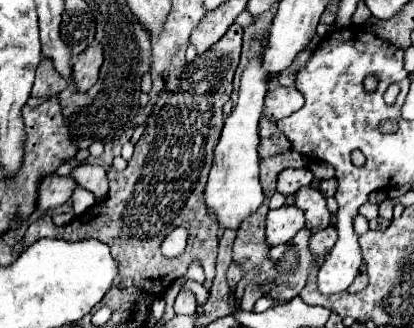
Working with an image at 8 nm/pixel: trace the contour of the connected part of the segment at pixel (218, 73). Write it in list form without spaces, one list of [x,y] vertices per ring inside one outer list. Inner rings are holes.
[[[233,24],[229,30],[227,30],[227,34],[215,44],[215,46],[211,46],[211,50],[207,50],[207,54],[203,54],[203,56],[197,56],[193,62],[189,62],[185,68],[181,68],[181,70],[171,70],[169,72],[169,76],[167,76],[167,80],[165,80],[165,88],[163,88],[163,92],[159,94],[159,100],[153,104],[153,112],[151,112],[151,116],[149,116],[149,120],[147,120],[147,132],[141,136],[141,140],[135,144],[135,154],[133,154],[133,158],[127,162],[127,168],[123,170],[123,172],[115,172],[115,170],[109,170],[107,172],[107,178],[109,178],[109,192],[107,192],[107,198],[105,198],[105,202],[97,202],[95,206],[91,206],[91,210],[87,210],[87,214],[83,214],[83,216],[77,216],[71,224],[65,224],[65,226],[55,226],[53,224],[53,220],[51,220],[51,216],[41,216],[37,222],[33,222],[33,224],[29,224],[29,228],[27,228],[27,232],[25,232],[25,236],[23,236],[23,240],[25,240],[25,248],[27,246],[31,246],[35,240],[41,240],[41,238],[63,238],[63,240],[85,240],[85,238],[97,238],[97,240],[101,240],[101,242],[105,242],[107,246],[111,246],[111,254],[115,254],[115,260],[119,262],[119,278],[115,280],[115,282],[119,282],[121,278],[133,278],[135,280],[135,284],[133,284],[133,292],[135,292],[135,298],[141,302],[143,300],[143,296],[149,292],[149,294],[153,294],[153,296],[159,296],[159,294],[163,294],[163,290],[167,290],[179,276],[183,276],[185,272],[187,272],[187,268],[193,264],[193,262],[199,262],[201,266],[203,266],[203,270],[205,270],[205,276],[209,278],[209,280],[213,280],[215,278],[215,258],[217,258],[217,244],[219,244],[219,238],[217,238],[217,222],[207,214],[207,210],[205,210],[205,206],[203,206],[203,186],[205,186],[205,182],[207,182],[207,174],[209,174],[209,168],[211,168],[211,162],[213,162],[213,148],[217,146],[217,142],[219,142],[219,136],[221,136],[221,130],[223,130],[223,122],[225,122],[225,118],[223,118],[223,112],[221,112],[221,108],[223,108],[223,104],[229,100],[229,96],[231,96],[231,90],[233,90],[233,74],[235,74],[235,70],[237,70],[237,66],[239,66],[239,56],[241,56],[241,42],[243,42],[243,26],[239,26],[239,24]],[[177,226],[185,226],[187,230],[189,230],[189,242],[187,242],[187,248],[185,248],[185,252],[181,254],[181,256],[177,256],[177,258],[165,258],[165,256],[161,256],[161,252],[159,252],[159,244],[161,244],[161,240],[163,240],[163,236],[165,234],[169,234],[173,228],[177,228]]]

